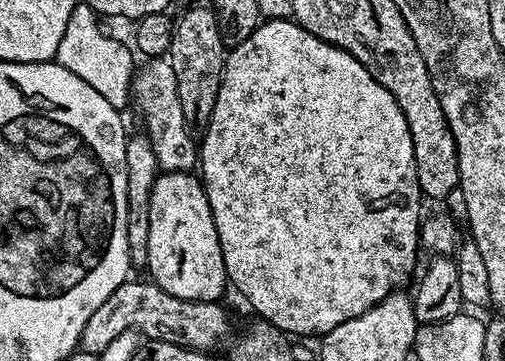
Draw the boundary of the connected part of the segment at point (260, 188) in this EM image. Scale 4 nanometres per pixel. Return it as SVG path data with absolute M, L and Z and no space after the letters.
M294 18L269 19L260 22L255 32L249 38L243 39L230 48L223 64L221 85L217 89L217 105L213 105L213 113L209 117L209 125L202 132L201 138L203 138L203 143L201 139L201 146L197 151L197 167L200 172L203 170L201 182L207 194L209 209L213 213L213 225L217 225L217 237L221 241L221 253L225 257L227 277L230 286L232 288L236 287L247 298L248 305L259 314L256 316L262 322L272 323L277 329L281 329L291 337L307 337L303 335L322 337L328 335L333 329L337 329L337 325L341 325L353 317L361 317L361 313L373 309L385 296L392 294L396 289L402 288L399 286L410 277L411 270L415 267L415 258L418 257L419 251L421 252L421 214L419 215L421 194L417 179L417 169L414 165L413 137L409 133L409 125L405 121L405 113L401 113L401 109L394 97L367 72L365 65L361 65L361 61L357 61L347 51L343 51L340 47L334 47L331 43L326 43L317 37L313 37L313 33L306 31L302 25L295 22Z

